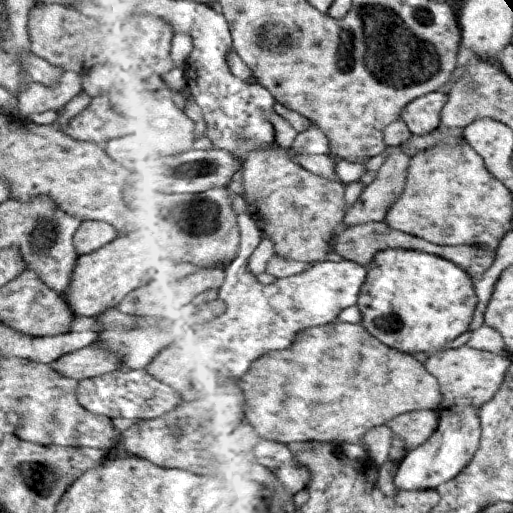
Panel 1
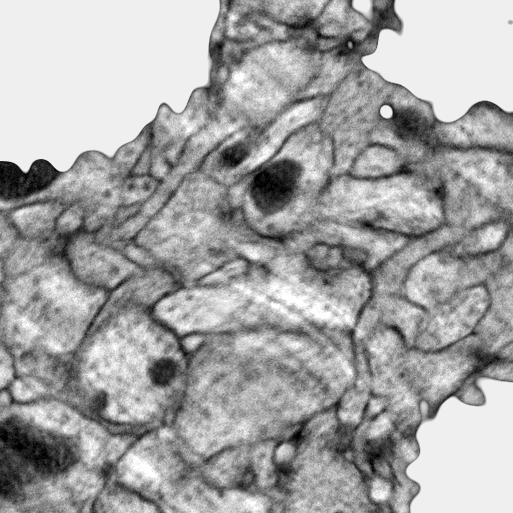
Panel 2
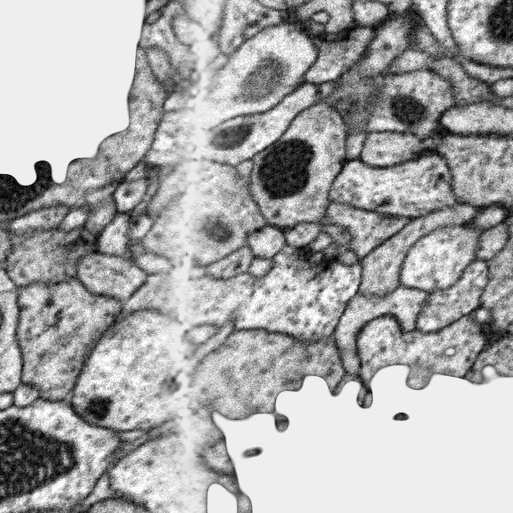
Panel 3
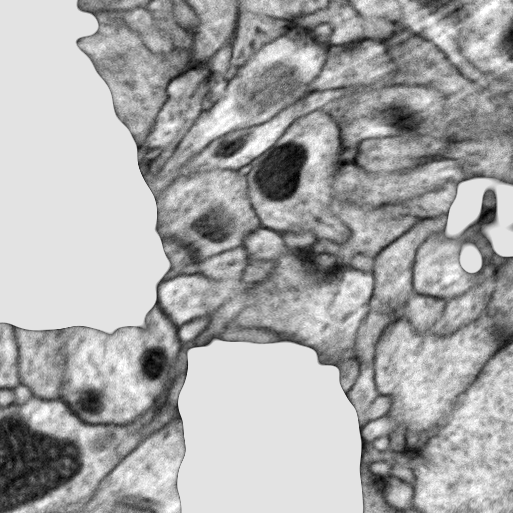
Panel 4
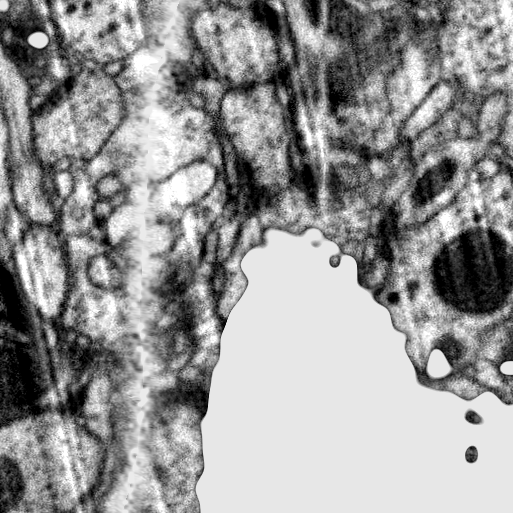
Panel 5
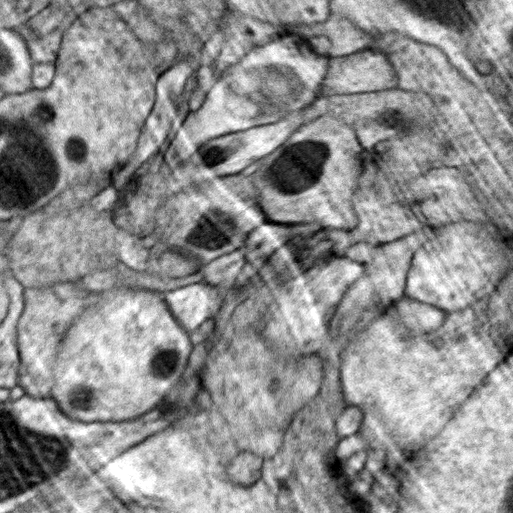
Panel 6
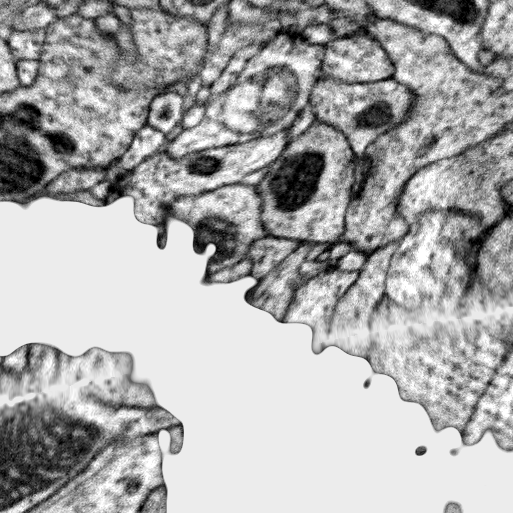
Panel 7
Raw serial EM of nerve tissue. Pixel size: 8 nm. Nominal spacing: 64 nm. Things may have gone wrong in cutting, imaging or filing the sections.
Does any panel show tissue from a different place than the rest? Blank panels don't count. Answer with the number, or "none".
5

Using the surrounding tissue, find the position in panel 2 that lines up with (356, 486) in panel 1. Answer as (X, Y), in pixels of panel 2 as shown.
(298, 480)

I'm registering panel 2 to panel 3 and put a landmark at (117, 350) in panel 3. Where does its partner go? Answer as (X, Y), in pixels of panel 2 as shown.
(102, 342)

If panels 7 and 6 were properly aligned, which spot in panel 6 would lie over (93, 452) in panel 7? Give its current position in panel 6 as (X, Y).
(67, 462)

